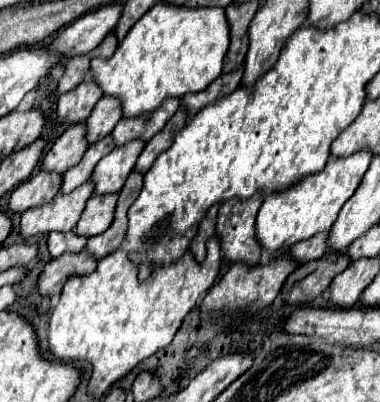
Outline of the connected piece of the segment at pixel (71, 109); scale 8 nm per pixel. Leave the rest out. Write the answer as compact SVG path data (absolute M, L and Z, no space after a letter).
M89 79L77 85L73 91L63 93L57 103L57 121L65 125L77 125L83 123L97 101L101 99L101 89Z

